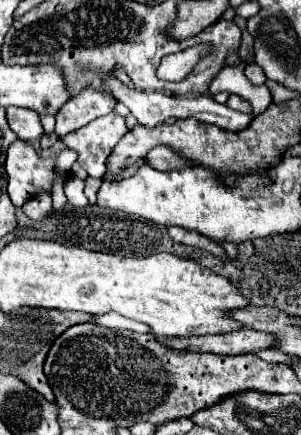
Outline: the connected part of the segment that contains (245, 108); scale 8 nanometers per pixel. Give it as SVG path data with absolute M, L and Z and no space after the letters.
M232 94L232 96L230 96L230 100L228 100L228 104L226 104L226 106L230 106L232 110L238 110L238 112L252 114L252 106L250 106L250 102L246 102L242 96L236 96L236 94Z

